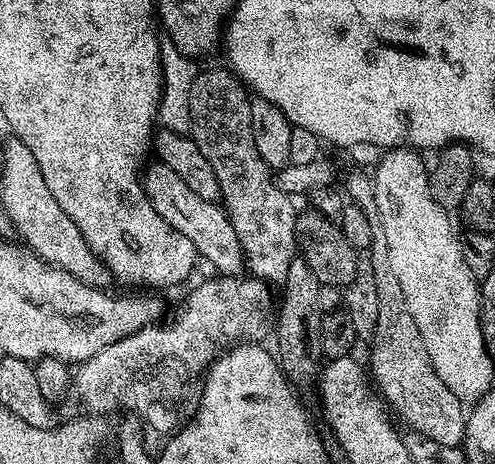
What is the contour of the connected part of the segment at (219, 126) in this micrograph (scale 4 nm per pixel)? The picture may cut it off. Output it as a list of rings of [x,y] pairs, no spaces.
[[[203,69],[196,76],[192,92],[188,96],[188,104],[192,107],[189,137],[194,139],[200,152],[208,156],[208,164],[212,164],[216,172],[222,189],[221,203],[226,215],[232,220],[232,228],[236,228],[236,236],[240,236],[240,248],[246,253],[246,270],[267,284],[281,284],[288,276],[288,264],[292,264],[292,260],[299,253],[296,232],[299,211],[294,210],[295,199],[291,195],[272,188],[272,171],[264,164],[260,152],[256,152],[250,99],[247,87],[233,70]]]

